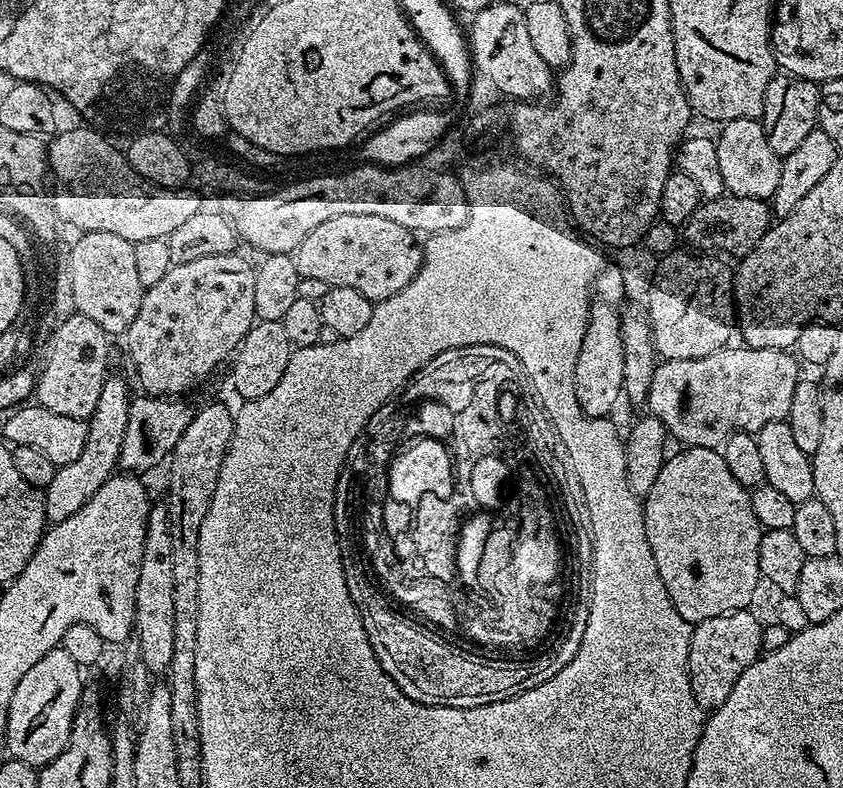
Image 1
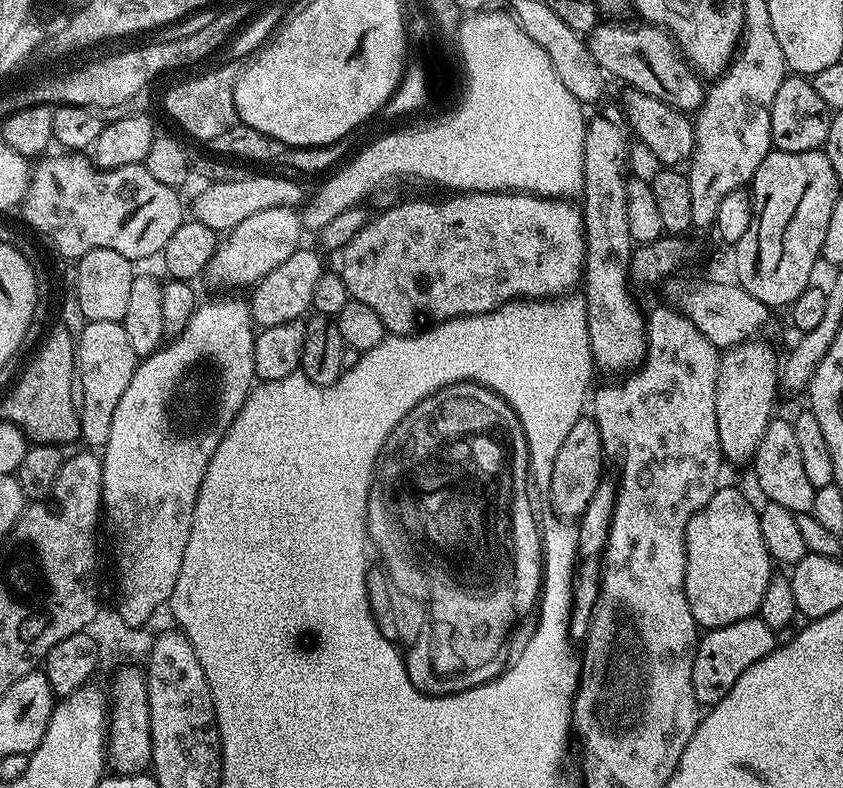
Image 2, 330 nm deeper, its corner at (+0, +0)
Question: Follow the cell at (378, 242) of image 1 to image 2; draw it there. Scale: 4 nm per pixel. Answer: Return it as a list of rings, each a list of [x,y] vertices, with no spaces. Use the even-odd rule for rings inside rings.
[[[470,192],[467,194],[452,194],[449,200],[418,200],[416,202],[408,202],[406,204],[400,204],[397,208],[388,208],[380,217],[371,219],[368,225],[360,230],[358,234],[354,234],[354,238],[350,238],[350,242],[339,253],[340,265],[338,265],[338,271],[340,276],[346,282],[348,287],[348,294],[351,299],[362,302],[366,306],[370,306],[370,310],[374,310],[374,314],[378,314],[378,318],[382,318],[385,329],[393,336],[414,336],[418,332],[423,332],[437,324],[442,324],[446,320],[453,320],[456,316],[477,316],[478,314],[486,314],[487,312],[493,312],[496,308],[503,307],[504,304],[510,304],[522,300],[551,300],[553,298],[559,298],[565,294],[571,293],[572,288],[581,283],[584,274],[584,264],[586,257],[586,247],[584,240],[584,214],[579,207],[576,208],[571,199],[568,198],[549,198],[547,196],[529,196],[526,192]]]

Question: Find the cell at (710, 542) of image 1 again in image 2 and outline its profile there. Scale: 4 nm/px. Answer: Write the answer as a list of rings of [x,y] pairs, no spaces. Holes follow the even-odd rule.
[[[721,487],[710,498],[710,502],[702,510],[690,518],[686,526],[686,578],[684,593],[686,602],[690,602],[690,614],[694,614],[697,625],[701,629],[711,630],[730,626],[739,620],[745,620],[758,613],[767,586],[774,577],[774,561],[766,550],[766,542],[762,538],[760,514],[756,513],[740,493],[739,487]]]

